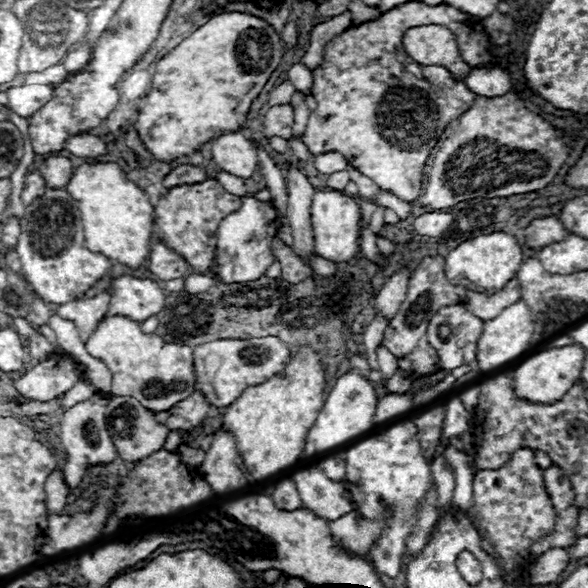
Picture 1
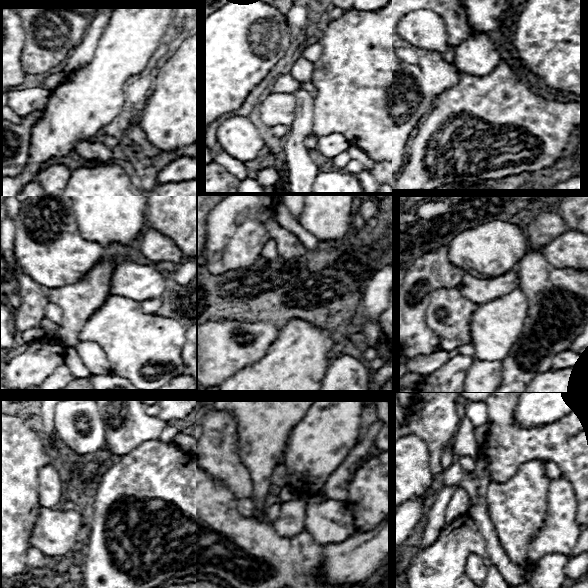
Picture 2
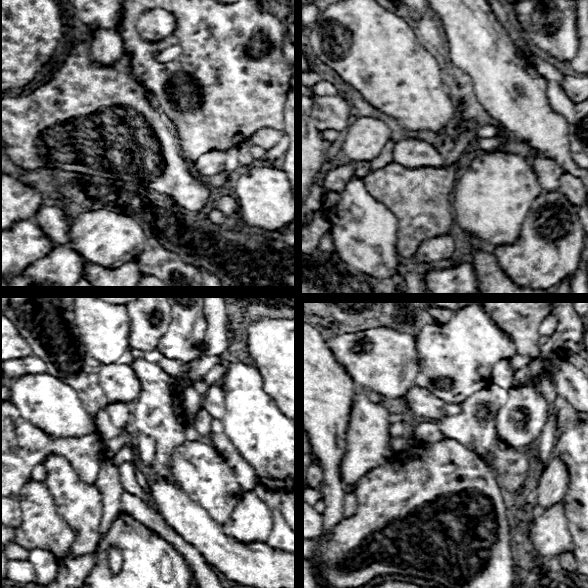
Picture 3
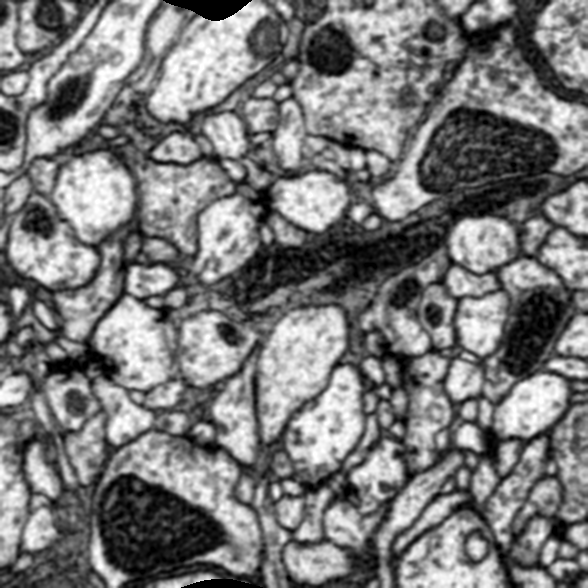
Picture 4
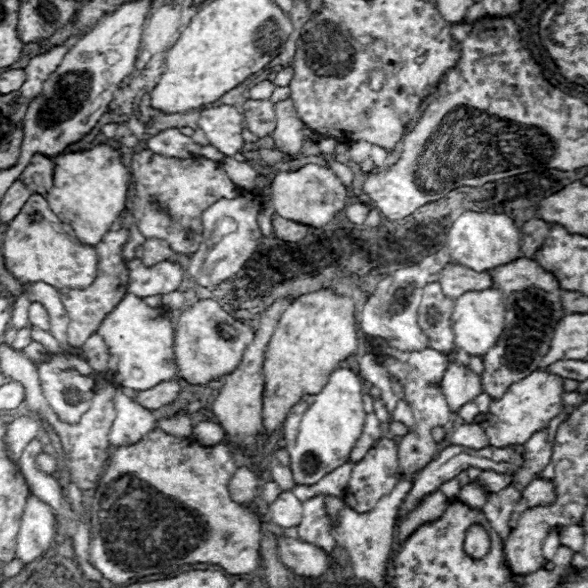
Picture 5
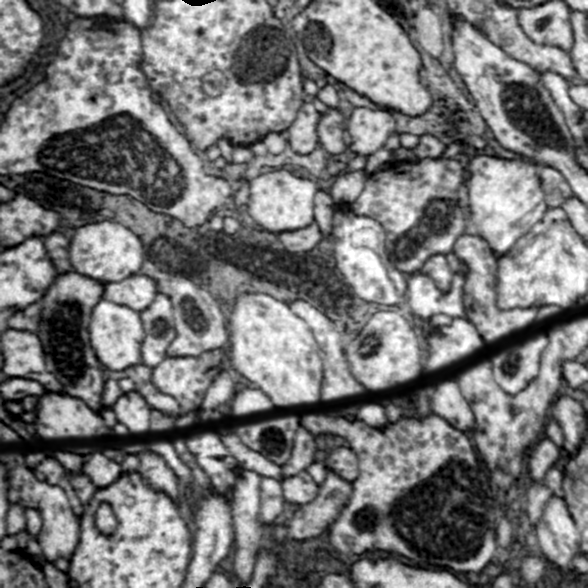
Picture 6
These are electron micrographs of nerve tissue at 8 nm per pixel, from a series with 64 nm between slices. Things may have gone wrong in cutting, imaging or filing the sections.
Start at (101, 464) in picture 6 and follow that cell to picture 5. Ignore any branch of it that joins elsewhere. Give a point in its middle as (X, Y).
(473, 494)

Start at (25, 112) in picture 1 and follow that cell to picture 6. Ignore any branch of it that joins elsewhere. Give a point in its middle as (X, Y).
(585, 97)

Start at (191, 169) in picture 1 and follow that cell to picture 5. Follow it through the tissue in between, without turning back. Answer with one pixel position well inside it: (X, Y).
(169, 142)

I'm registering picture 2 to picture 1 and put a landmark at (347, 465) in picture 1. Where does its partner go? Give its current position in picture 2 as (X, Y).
(350, 489)

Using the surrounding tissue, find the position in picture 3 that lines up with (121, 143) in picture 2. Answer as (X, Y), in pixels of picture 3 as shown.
(477, 134)

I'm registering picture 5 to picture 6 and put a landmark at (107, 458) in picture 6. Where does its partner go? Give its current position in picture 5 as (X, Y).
(475, 479)

